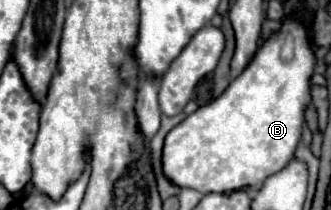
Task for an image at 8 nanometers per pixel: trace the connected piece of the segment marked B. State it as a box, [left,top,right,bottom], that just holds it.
[161,17,313,193]

